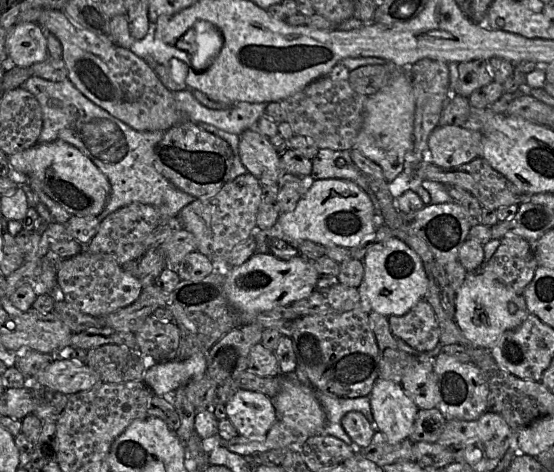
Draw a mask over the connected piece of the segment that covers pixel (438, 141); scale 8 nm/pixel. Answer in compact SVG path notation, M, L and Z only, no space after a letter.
M438 125L430 134L430 162L455 168L482 155L483 136L479 131L455 125Z

